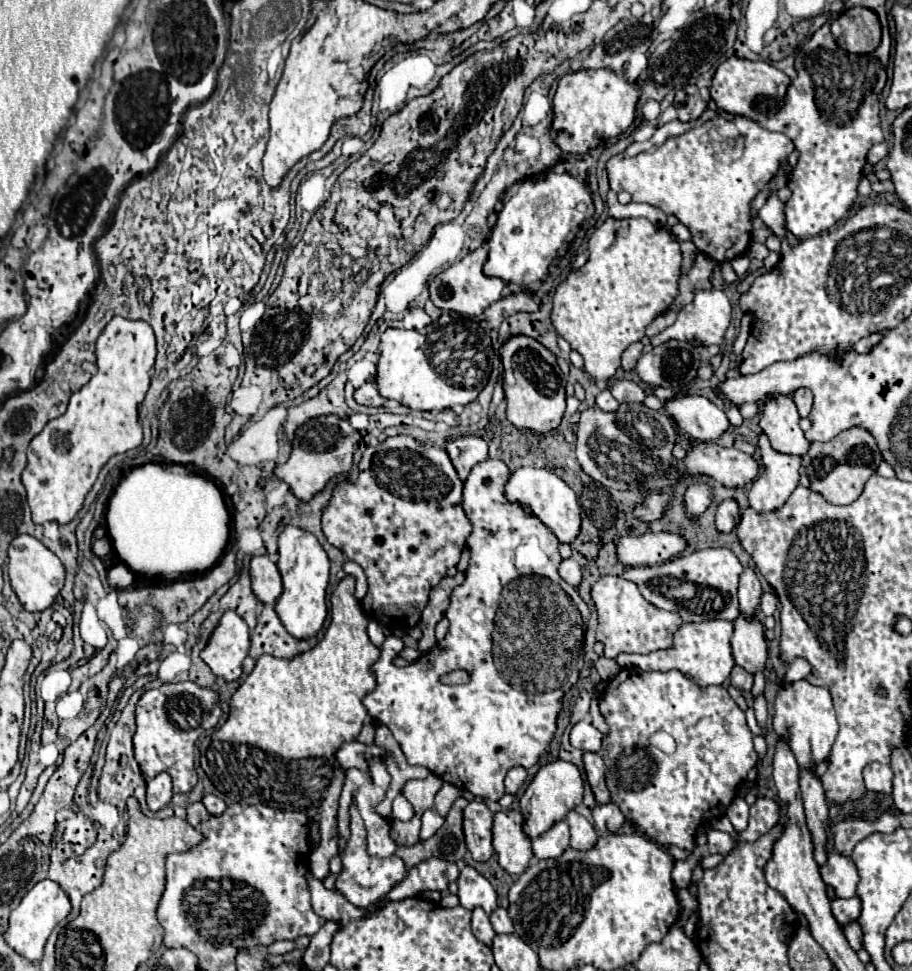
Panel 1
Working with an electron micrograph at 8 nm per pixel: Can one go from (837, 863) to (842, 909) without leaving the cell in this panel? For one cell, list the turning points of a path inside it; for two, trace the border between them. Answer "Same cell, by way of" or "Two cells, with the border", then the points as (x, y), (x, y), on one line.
Two cells, with the border (837, 897), (843, 899), (850, 899), (857, 895)

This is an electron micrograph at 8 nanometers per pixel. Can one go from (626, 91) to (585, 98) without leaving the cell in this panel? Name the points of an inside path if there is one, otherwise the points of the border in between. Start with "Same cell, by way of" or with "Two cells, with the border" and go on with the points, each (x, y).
Same cell, by way of (607, 97)

